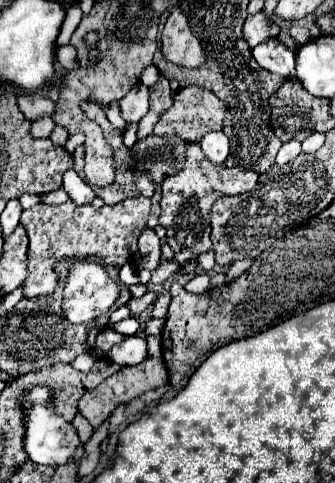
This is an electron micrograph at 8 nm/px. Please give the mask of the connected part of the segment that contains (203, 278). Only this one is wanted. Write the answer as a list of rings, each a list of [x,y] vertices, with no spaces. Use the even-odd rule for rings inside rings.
[[[199,272],[195,274],[187,284],[185,284],[185,290],[187,292],[193,292],[193,294],[203,294],[209,290],[209,276],[205,272]]]

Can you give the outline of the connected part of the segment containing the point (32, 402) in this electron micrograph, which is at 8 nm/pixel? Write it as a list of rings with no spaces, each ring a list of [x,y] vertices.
[[[33,386],[33,388],[27,388],[21,396],[19,396],[19,402],[21,402],[21,410],[23,410],[23,416],[25,416],[25,434],[23,434],[23,448],[29,456],[31,462],[35,464],[47,464],[47,466],[59,466],[59,464],[65,464],[75,448],[81,444],[79,442],[79,436],[73,428],[71,422],[65,422],[59,414],[55,414],[55,406],[53,406],[53,390],[49,386]]]

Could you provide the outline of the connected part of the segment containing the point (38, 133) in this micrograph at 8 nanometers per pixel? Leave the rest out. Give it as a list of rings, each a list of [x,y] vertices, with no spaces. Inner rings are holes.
[[[44,116],[32,123],[31,136],[33,138],[48,138],[55,126],[56,124],[51,117]]]

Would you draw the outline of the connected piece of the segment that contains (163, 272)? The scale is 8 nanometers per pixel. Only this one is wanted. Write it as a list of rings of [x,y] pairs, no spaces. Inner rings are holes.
[[[163,244],[163,246],[161,246],[159,266],[157,266],[157,270],[153,270],[151,284],[163,284],[167,278],[171,278],[173,274],[177,274],[179,270],[181,270],[181,266],[175,262],[171,246],[169,246],[169,244]]]

